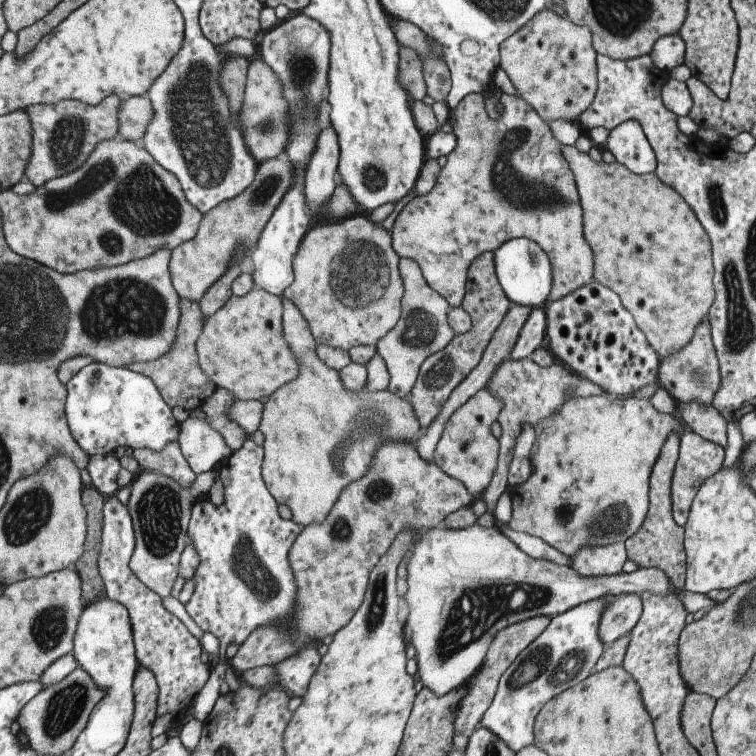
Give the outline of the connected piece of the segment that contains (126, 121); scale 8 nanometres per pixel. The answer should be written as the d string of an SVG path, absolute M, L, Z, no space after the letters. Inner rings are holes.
M144 95L124 96L119 108L119 132L124 140L140 143L153 119L150 99Z

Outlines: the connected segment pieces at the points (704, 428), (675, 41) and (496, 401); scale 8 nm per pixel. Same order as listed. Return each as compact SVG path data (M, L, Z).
M698 401L689 403L677 402L680 418L686 426L690 426L704 440L714 444L727 446L727 420L712 405L705 405Z
M679 33L658 39L649 54L654 66L669 71L685 62L685 42Z
M488 388L479 390L449 416L433 454L434 462L448 476L462 482L475 499L486 490L497 467L499 439L493 435L491 426L497 420L502 405L499 397Z

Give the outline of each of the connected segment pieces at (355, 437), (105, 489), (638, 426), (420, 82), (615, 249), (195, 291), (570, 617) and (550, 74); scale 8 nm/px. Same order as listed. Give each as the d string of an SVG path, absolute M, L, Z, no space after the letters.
M283 299L281 323L284 340L299 364L299 371L293 381L278 387L264 404L259 424L259 430L265 436L261 475L276 502L286 504L292 511L294 522L305 527L307 524L326 520L342 489L358 480L364 470L373 463L373 454L382 441L406 441L416 444L421 426L408 399L388 390L370 392L366 386L359 391L344 388L339 371L320 360L308 321L291 300Z
M102 454L89 455L86 470L91 484L106 498L114 495L119 489L117 476L120 469L120 461L113 454L107 454L106 456L102 456Z
M587 396L574 397L566 401L554 413L552 424L538 434L538 448L532 454L531 467L532 472L525 483L513 488L510 492L512 503L512 516L510 522L506 525L512 530L521 533L529 533L535 537L541 538L552 548L558 550L567 557L571 557L580 547L601 547L610 543L624 542L630 535L633 535L644 522L649 509L649 478L661 453L663 444L672 433L686 432L686 428L680 424L678 418L670 416L670 414L662 414L658 412L649 400L638 399L636 397L628 397L624 399L614 399L608 396Z
M400 45L399 52L399 83L409 94L411 100L422 101L427 95L425 76L423 74L423 60L410 47Z
M562 145L561 153L564 155L566 162L568 162L572 169L579 192L581 207L583 210L584 236L586 242L592 249L595 260L593 280L604 285L606 288L613 290L620 297L622 306L624 306L624 308L634 317L638 328L645 334L645 337L652 345L652 348L658 353L660 359L671 355L674 351L680 350L683 346L686 346L687 342L690 342L698 323L701 323L702 319L708 317L710 307L712 306L715 297L715 290L712 282L715 270L711 253L711 242L704 227L700 224L694 211L690 208L689 204L686 204L686 201L682 196L680 196L673 188L665 185L655 173L637 175L618 162L612 164L605 163L603 160L595 162L588 156L588 154L580 152L575 146Z
M286 154L265 160L258 164L254 182L244 192L203 215L196 236L171 250L169 271L180 299L198 303L215 280L225 274L238 249L245 253L252 250L272 213L288 192L294 175L295 168Z
M600 597L591 601L577 604L574 608L551 618L550 624L539 634L504 671L498 683L498 688L490 706L481 718L484 728L493 732L506 746L518 752L534 742L533 724L541 708L561 692L567 691L578 682L582 682L593 673L594 665L598 662L604 649L599 637L599 622L611 598Z
M545 8L499 47L501 68L521 96L543 121L564 119L577 122L594 100L597 79L597 52L588 27L578 27L554 10Z

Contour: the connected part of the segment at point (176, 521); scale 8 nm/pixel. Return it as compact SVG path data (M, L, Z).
M144 471L138 473L130 484L128 507L135 536L135 547L129 562L132 572L150 590L161 598L172 594L179 574L181 554L188 543L187 528L191 517L191 506L196 498L206 497L214 482L212 471L196 475L189 487L181 487L172 478Z

